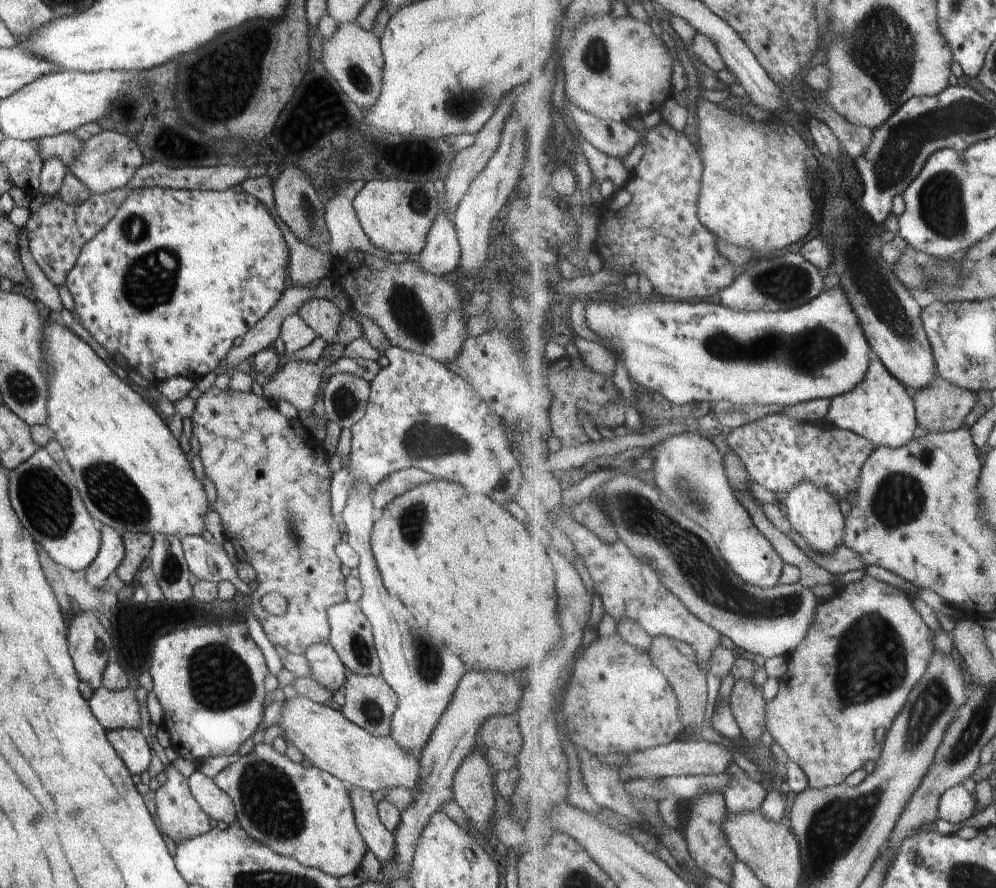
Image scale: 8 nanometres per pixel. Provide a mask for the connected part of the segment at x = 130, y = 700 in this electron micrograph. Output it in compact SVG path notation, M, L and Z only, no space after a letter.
M102 686L87 701L92 714L105 731L142 728L141 708L130 686L120 691L111 691Z

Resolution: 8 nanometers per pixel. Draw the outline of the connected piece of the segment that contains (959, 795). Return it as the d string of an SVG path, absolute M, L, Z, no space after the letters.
M961 783L947 790L942 796L940 818L952 824L964 824L980 811L978 804L980 802L975 793Z

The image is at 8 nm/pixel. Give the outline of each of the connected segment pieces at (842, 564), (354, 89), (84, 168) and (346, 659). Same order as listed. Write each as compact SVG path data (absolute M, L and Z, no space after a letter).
M792 530L789 537L806 552L813 562L827 569L833 575L846 574L846 572L856 570L866 571L868 568L864 556L848 545L841 546L834 554L822 554L822 552L814 550L814 546L808 540L804 540L802 534Z
M355 22L338 23L336 34L330 40L322 40L322 64L356 106L372 108L378 102L384 78L384 59L380 39L372 30L364 30Z
M104 129L90 140L82 141L82 150L74 158L70 171L93 194L104 194L126 186L134 178L136 170L144 164L142 155L130 138Z
M350 601L335 604L328 608L328 622L330 626L329 643L336 650L338 658L347 668L348 673L362 674L362 676L380 676L381 662L374 646L373 632L366 616L360 610L359 603Z

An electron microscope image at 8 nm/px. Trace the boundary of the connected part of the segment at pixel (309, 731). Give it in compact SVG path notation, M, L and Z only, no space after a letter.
M301 695L283 703L282 716L277 724L284 730L284 740L296 746L313 767L370 793L382 788L400 787L410 791L416 788L420 779L419 758L398 746L392 735L372 736L350 722L342 711L332 710Z

